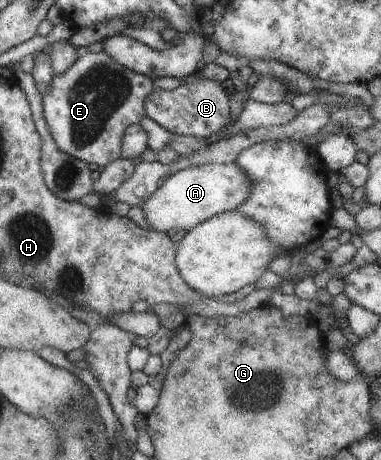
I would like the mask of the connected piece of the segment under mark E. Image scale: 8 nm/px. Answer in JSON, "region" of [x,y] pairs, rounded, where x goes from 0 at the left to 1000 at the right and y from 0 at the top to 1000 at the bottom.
{"region":[[[231,113],[205,126],[178,157],[142,165],[129,198],[110,213],[113,241],[123,276],[147,317],[173,335],[223,352],[252,357],[262,365],[315,346],[318,304],[328,283],[381,257],[378,220],[407,196],[404,174],[325,148],[294,130],[276,113]]]}

